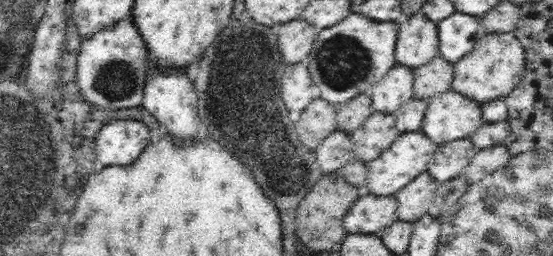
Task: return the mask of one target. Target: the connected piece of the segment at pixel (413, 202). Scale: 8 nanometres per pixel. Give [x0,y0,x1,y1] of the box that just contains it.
[393,171,438,223]

